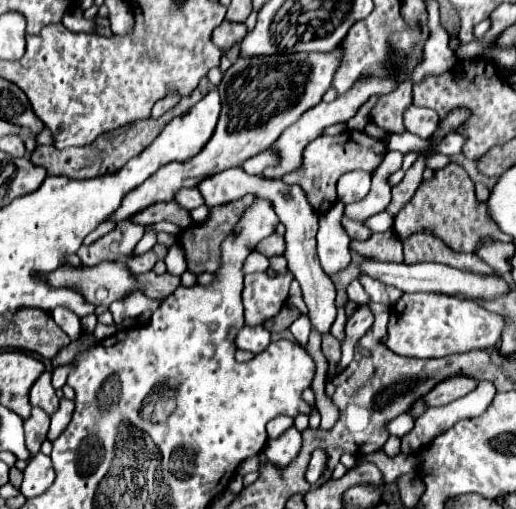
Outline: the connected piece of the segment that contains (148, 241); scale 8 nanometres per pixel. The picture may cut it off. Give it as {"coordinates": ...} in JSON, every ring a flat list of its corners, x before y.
{"coordinates":[[145,231,145,235,143,235,143,239,141,239,141,243,135,247,135,251,133,251,133,255,141,255,141,253,147,253,153,245,157,243,157,233,155,231]]}

